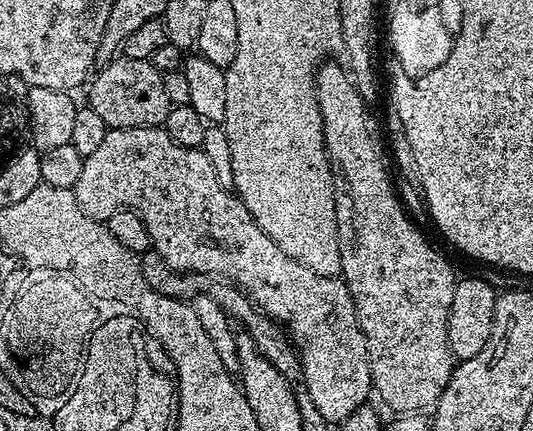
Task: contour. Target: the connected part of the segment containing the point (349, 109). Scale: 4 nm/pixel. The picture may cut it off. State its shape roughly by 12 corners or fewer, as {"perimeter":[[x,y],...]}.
{"perimeter":[[316,69],[340,275],[375,394],[435,408],[458,275],[351,74]]}

